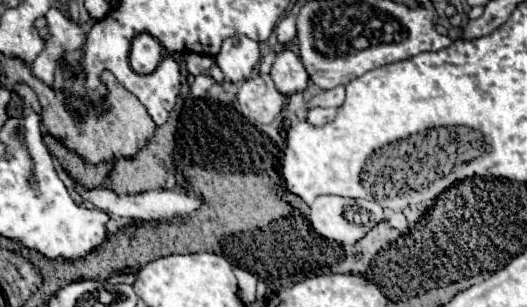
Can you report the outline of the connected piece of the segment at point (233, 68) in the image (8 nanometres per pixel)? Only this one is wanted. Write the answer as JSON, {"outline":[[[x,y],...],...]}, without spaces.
{"outline":[[[237,35],[223,43],[221,53],[217,55],[217,65],[227,83],[241,83],[253,75],[259,59],[259,45],[245,35]]]}

